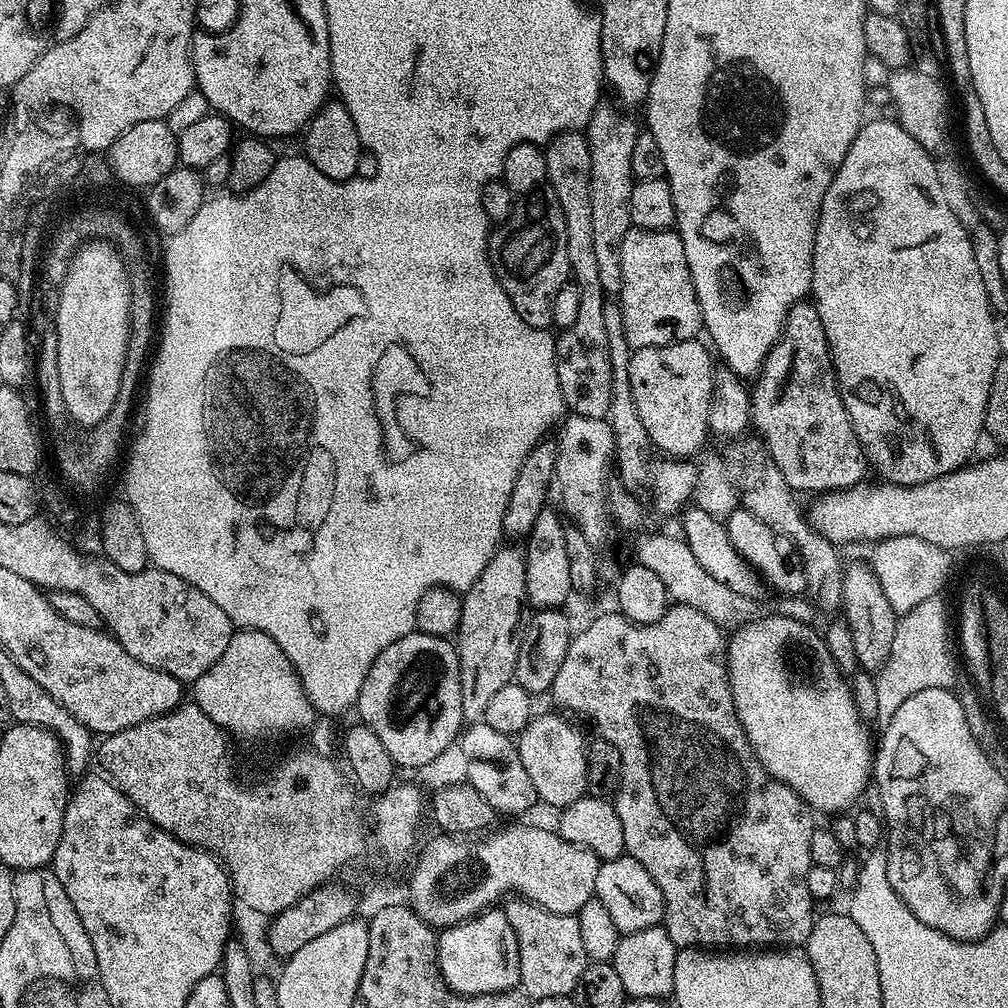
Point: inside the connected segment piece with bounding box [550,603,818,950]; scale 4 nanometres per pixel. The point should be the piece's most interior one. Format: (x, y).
(729, 846)

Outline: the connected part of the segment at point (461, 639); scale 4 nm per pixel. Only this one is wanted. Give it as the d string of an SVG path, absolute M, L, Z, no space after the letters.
M501 546L490 558L486 570L478 574L478 578L463 593L461 602L461 620L454 633L456 653L460 659L460 689L462 690L462 714L465 721L483 721L486 706L494 699L494 694L502 690L502 686L513 683L514 666L518 658L518 633L522 628L520 615L526 609L526 566L524 552L521 549Z

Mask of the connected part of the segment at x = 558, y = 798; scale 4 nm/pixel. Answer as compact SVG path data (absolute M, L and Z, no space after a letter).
M548 712L545 716L533 715L528 724L518 733L516 746L534 782L534 790L541 801L553 804L556 810L562 809L570 802L578 802L588 790L586 782L586 740L572 724L567 724L560 716Z

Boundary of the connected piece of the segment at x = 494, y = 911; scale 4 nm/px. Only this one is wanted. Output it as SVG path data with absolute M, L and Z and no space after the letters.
M493 906L461 924L439 933L436 954L440 972L449 986L470 996L487 992L511 992L520 983L518 938L510 927L507 911Z

